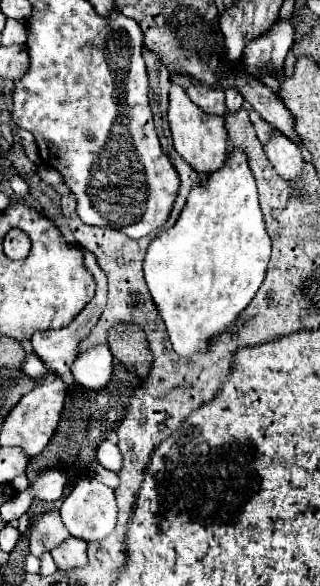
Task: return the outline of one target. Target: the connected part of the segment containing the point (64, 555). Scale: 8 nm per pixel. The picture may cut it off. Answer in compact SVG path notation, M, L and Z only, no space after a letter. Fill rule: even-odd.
M68 538L60 546L56 546L50 554L60 570L70 570L70 568L82 568L88 562L86 554L88 544L80 538Z

